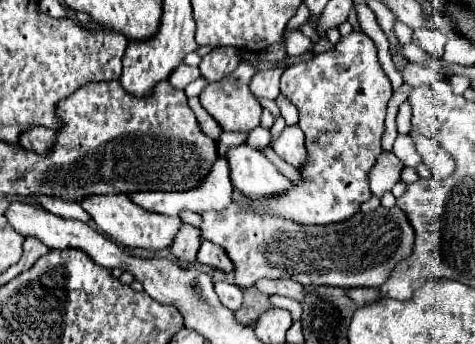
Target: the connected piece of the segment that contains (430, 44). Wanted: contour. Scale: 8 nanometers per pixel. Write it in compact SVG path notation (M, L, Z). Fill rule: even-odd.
M432 28L414 30L412 42L414 42L416 46L420 46L422 50L426 50L426 52L428 52L430 56L434 56L434 58L442 58L442 56L444 56L446 38L444 38L438 30L432 30Z

